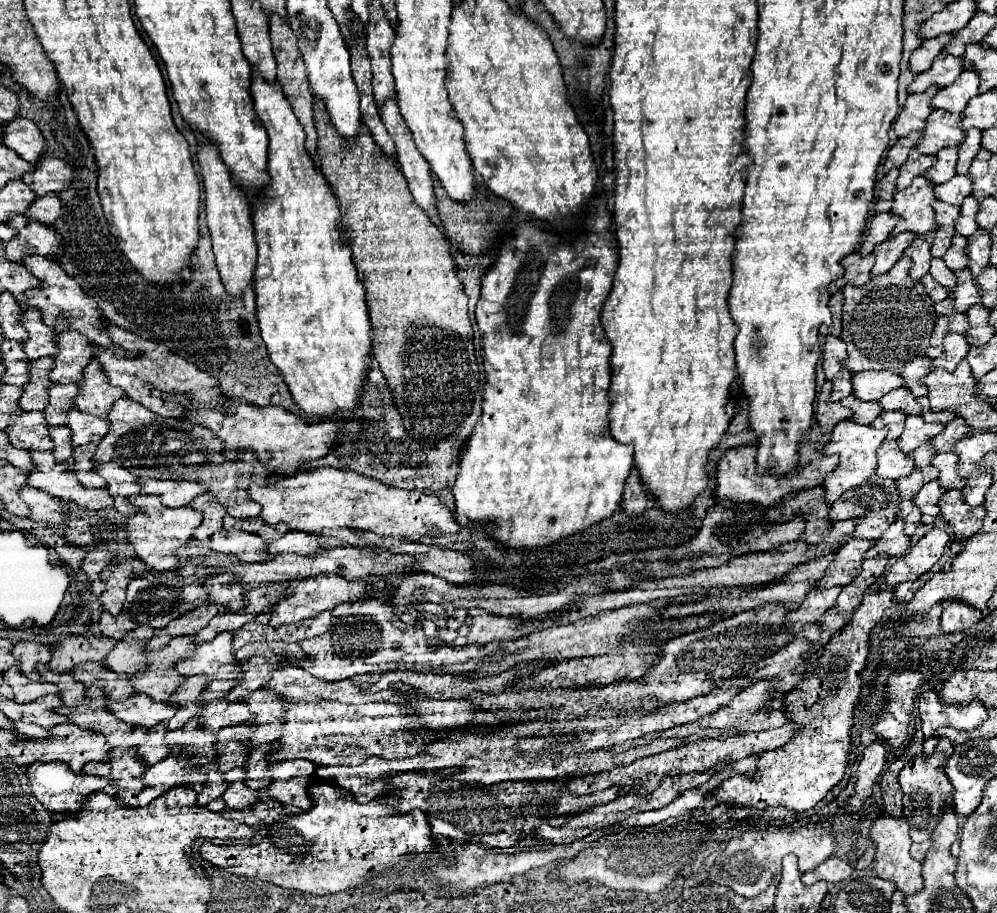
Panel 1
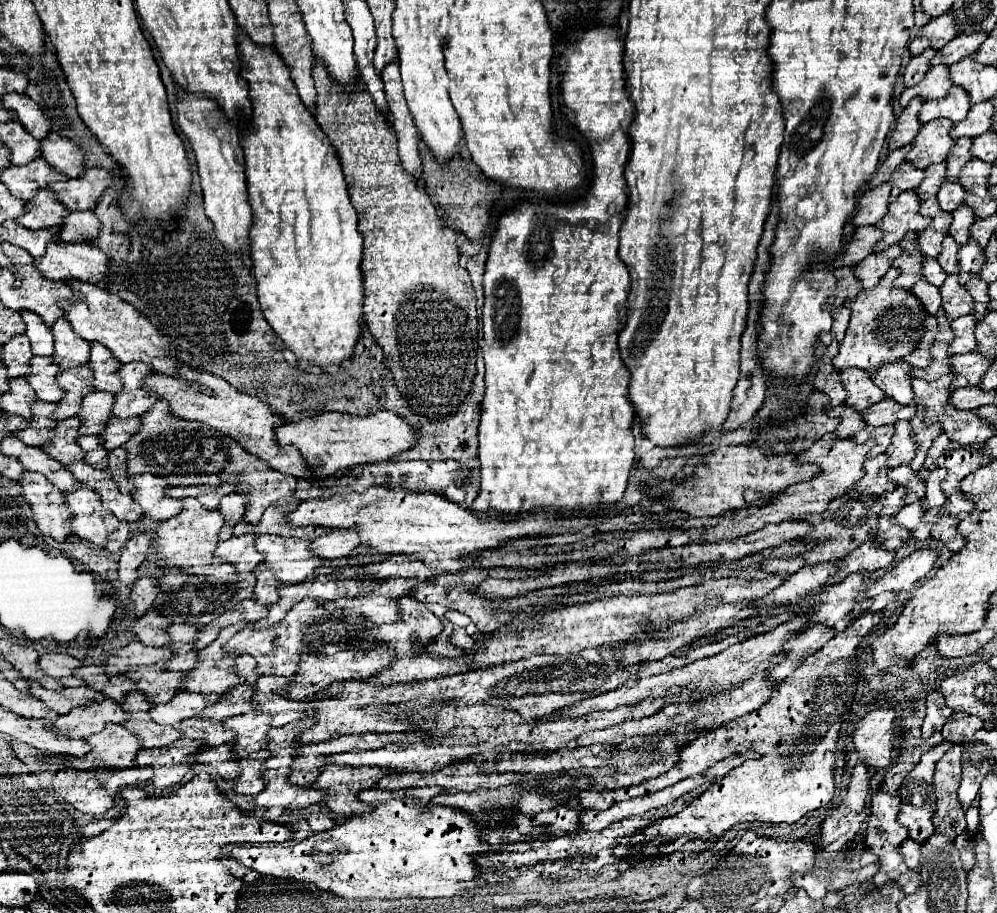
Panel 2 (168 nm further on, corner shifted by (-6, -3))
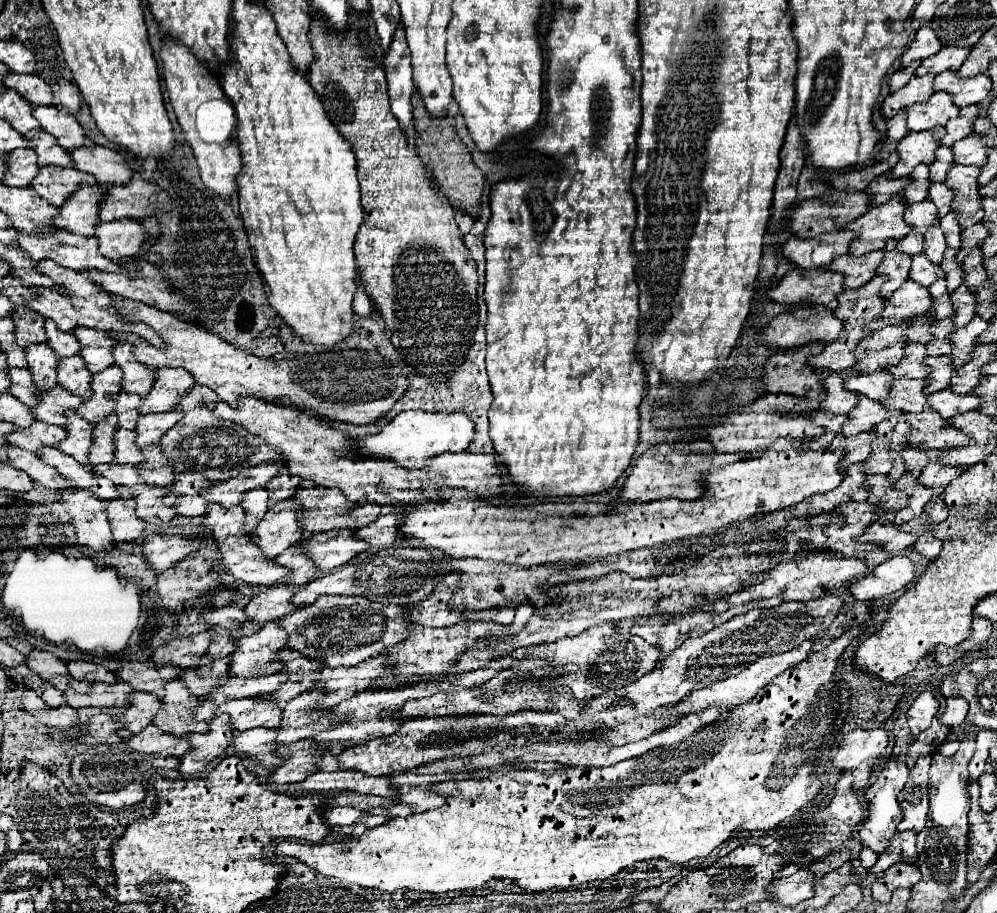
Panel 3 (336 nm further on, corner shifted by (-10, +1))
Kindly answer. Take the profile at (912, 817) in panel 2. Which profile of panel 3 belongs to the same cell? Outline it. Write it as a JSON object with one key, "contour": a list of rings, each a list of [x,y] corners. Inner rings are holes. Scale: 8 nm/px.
{"contour":[[[930,755],[920,757],[910,769],[910,777],[904,789],[898,793],[898,801],[904,813],[904,819],[898,825],[898,831],[922,831],[928,815],[928,769]]]}

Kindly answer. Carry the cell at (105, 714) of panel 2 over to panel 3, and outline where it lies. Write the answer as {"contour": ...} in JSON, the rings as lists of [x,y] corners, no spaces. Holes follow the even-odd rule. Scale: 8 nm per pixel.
{"contour":[[[132,693],[130,697],[132,705],[122,709],[120,717],[126,729],[130,729],[132,733],[140,733],[152,723],[156,713],[162,709],[162,701],[154,693]]]}

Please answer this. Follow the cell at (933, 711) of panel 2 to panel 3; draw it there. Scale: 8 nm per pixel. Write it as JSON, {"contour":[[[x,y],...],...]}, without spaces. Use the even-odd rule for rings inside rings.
{"contour":[[[950,697],[944,701],[944,711],[940,715],[940,723],[944,723],[950,729],[956,729],[964,723],[968,711],[968,703],[962,697]]]}

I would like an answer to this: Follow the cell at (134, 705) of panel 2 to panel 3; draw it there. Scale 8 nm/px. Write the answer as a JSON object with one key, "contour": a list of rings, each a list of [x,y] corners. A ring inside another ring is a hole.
{"contour":[[[174,681],[166,685],[166,697],[162,699],[164,709],[156,715],[154,725],[160,729],[174,733],[174,735],[188,735],[188,733],[206,733],[210,731],[208,723],[194,719],[194,709],[200,705],[204,697],[196,697],[188,691],[182,681]]]}

